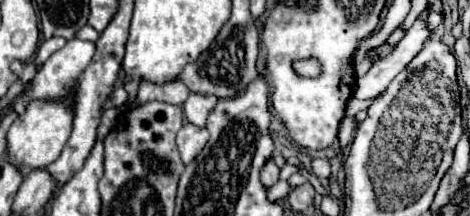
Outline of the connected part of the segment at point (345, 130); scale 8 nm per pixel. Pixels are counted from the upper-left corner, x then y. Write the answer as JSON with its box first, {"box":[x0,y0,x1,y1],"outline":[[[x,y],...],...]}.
{"box":[338,116,356,150],"outline":[[[353,116],[346,117],[342,120],[340,130],[338,133],[339,146],[343,150],[348,143],[353,140],[356,132],[355,122],[353,121]]]}

